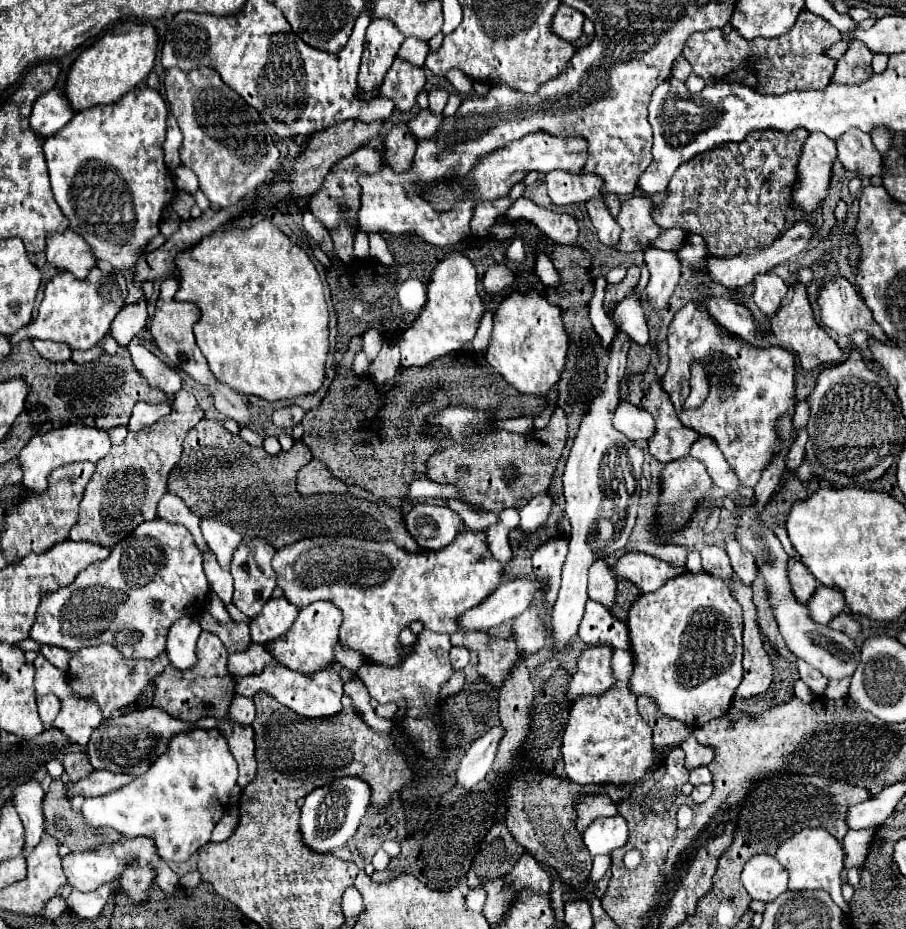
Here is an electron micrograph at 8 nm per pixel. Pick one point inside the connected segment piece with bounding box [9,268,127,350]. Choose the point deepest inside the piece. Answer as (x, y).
(78, 312)

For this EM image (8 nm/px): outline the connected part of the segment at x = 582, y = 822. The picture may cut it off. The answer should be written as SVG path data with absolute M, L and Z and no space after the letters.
M585 796L577 802L577 830L579 834L589 828L589 824L601 816L613 816L617 806L607 796Z

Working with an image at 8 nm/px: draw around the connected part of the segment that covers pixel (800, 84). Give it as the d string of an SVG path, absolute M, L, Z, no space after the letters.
M803 10L795 26L785 36L745 40L743 36L737 36L737 32L733 30L727 34L725 30L703 32L693 34L687 40L683 56L693 66L693 72L707 82L707 86L719 82L737 82L757 92L781 94L787 90L825 88L831 82L835 70L835 60L829 58L825 50L839 40L841 32L835 26L831 26L823 16Z

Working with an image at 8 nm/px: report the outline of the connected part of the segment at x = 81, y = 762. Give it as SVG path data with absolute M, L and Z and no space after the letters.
M87 752L67 754L63 758L63 766L65 766L65 772L67 772L69 780L79 780L79 778L85 778L85 776L89 776L93 772L93 766L89 764Z

